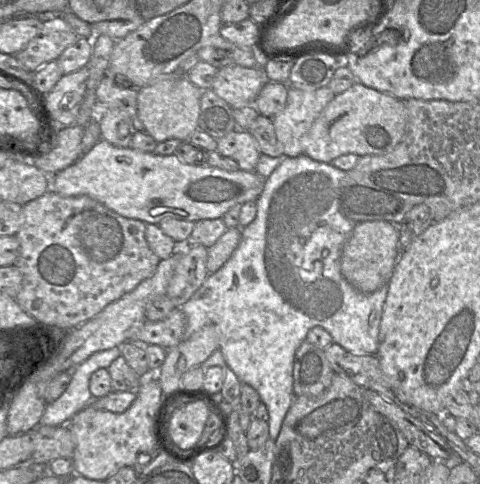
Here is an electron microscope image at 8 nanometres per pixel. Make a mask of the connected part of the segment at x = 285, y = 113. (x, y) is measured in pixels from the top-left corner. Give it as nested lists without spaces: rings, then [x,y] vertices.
[[[289,85],[286,107],[271,118],[277,139],[283,146],[283,156],[303,154],[302,137],[335,95],[329,87],[306,91]]]

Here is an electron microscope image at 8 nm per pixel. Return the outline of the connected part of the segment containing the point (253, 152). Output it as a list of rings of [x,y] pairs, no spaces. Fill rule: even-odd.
[[[238,128],[217,140],[217,144],[218,153],[234,159],[240,170],[255,171],[261,151],[258,143],[247,130]]]

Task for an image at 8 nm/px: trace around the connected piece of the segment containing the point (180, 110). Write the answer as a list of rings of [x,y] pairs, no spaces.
[[[179,72],[163,75],[148,86],[139,88],[137,112],[145,132],[157,143],[170,139],[188,142],[198,129],[201,94],[202,90]]]

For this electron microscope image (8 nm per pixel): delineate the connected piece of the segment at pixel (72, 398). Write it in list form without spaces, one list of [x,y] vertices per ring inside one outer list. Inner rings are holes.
[[[119,347],[94,353],[87,360],[75,367],[71,381],[63,394],[46,405],[40,424],[59,426],[66,425],[79,411],[92,401],[90,379],[99,369],[108,369],[114,360],[122,356]]]

